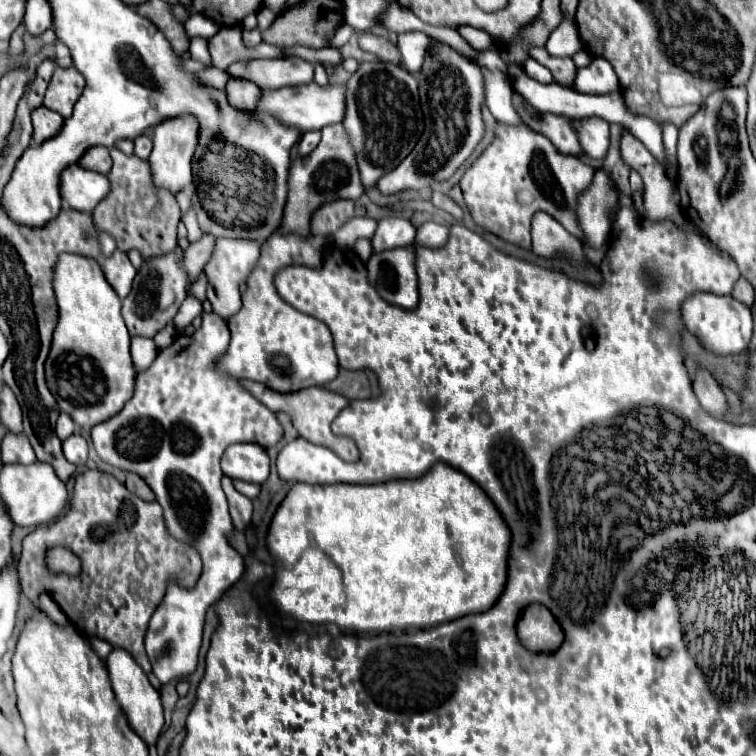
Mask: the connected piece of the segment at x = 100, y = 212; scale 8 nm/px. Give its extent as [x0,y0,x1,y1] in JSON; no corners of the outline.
[92,146,180,258]

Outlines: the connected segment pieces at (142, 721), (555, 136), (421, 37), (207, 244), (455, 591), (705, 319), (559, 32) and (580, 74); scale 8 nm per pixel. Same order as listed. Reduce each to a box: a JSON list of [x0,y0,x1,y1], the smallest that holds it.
[[106,648,164,744],[514,94,582,156],[396,32,432,72],[186,234,216,282],[266,464,510,632],[682,292,754,356],[546,20,582,58],[572,58,618,94]]

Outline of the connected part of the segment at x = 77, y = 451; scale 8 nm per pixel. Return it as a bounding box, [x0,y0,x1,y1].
[62,434,88,466]

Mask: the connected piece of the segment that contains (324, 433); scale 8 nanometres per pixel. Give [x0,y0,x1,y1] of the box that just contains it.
[240,380,348,446]

